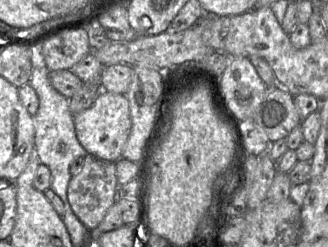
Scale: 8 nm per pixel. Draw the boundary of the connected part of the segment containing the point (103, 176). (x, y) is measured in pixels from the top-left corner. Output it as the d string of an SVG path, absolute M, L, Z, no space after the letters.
M89 154L84 157L81 171L71 177L67 189L68 201L87 230L96 230L107 210L115 203L117 182L115 162L103 161Z

